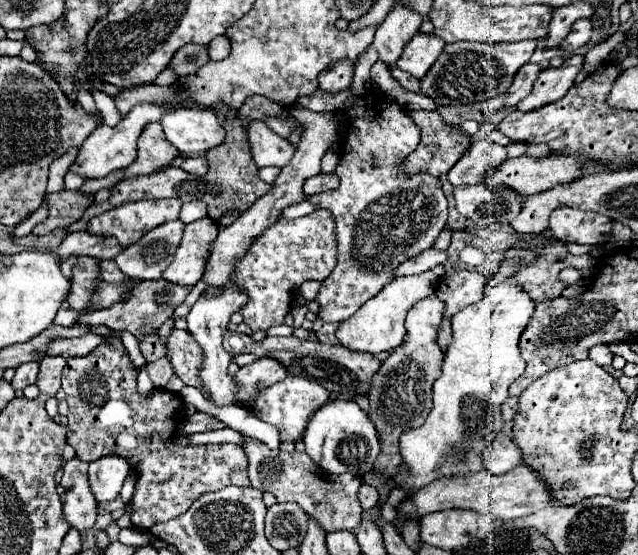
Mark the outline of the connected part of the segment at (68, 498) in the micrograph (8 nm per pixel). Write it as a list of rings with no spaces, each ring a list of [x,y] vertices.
[[[79,457],[65,461],[61,485],[65,487],[63,515],[67,523],[79,533],[89,531],[95,525],[97,501],[93,499],[93,493],[89,491],[87,463],[81,461]]]

